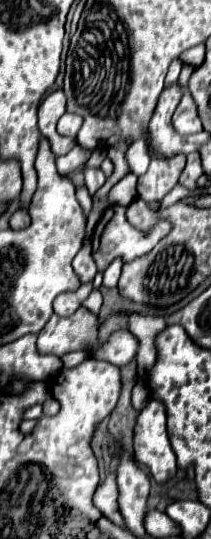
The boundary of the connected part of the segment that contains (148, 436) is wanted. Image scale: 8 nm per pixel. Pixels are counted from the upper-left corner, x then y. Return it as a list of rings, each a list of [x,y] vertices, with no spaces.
[[[151,399],[139,413],[135,425],[135,459],[149,467],[157,483],[165,483],[177,473],[175,453],[169,445],[165,431],[165,407],[161,401]]]

